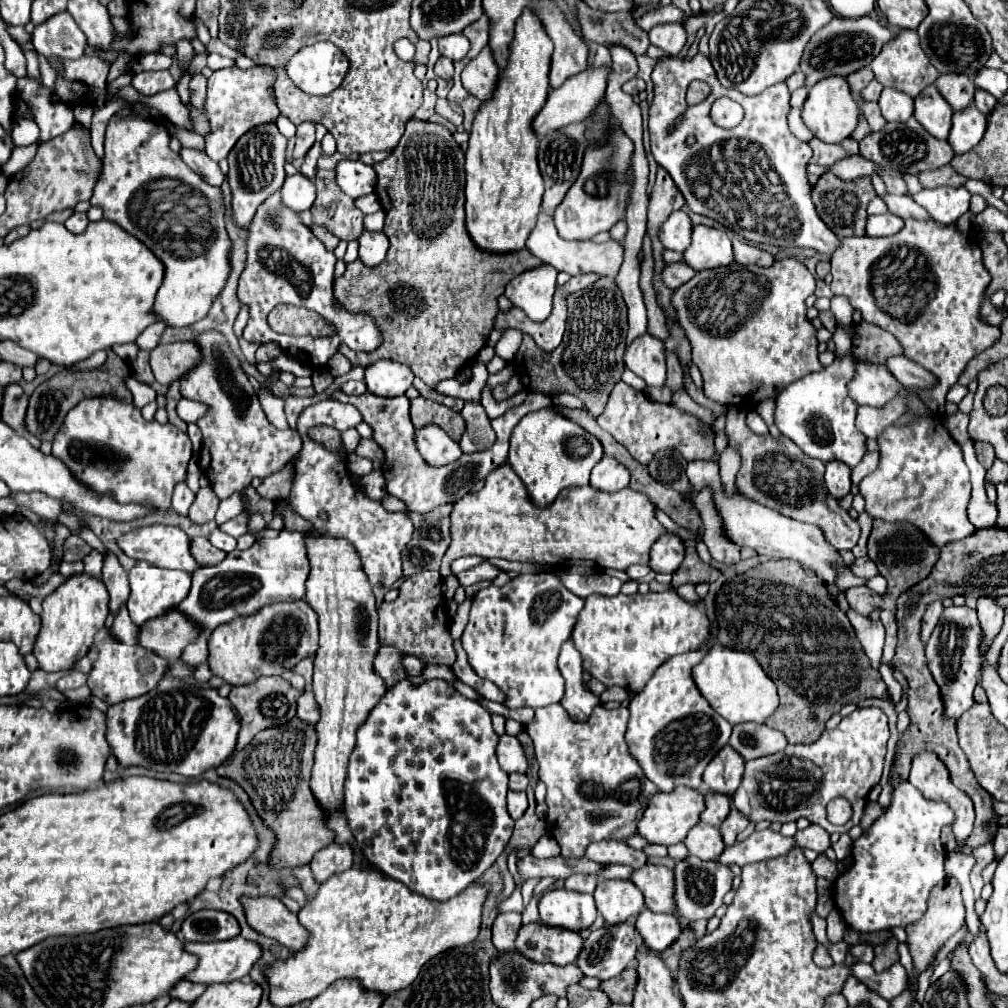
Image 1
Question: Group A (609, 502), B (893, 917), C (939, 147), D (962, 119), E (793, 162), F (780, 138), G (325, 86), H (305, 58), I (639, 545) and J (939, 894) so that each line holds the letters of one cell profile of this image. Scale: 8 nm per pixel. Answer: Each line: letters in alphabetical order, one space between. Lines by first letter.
A I
B
C
D
E F
G H
J

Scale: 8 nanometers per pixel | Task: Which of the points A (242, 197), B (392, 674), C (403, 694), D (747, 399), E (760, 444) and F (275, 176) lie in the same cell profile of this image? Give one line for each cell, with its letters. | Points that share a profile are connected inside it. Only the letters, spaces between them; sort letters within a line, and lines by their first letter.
A F
B
C
D
E

